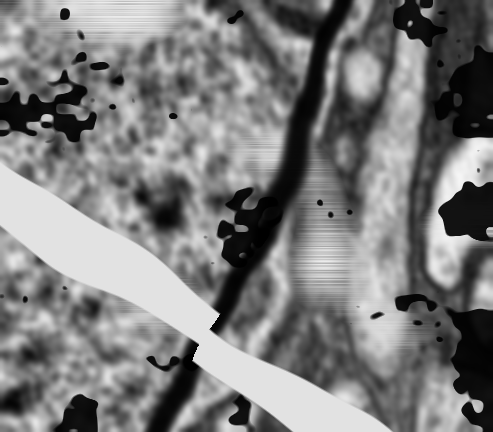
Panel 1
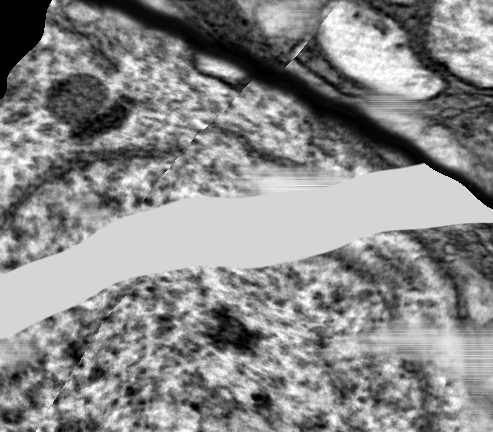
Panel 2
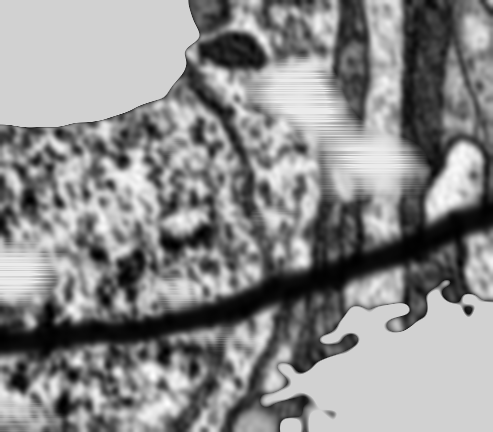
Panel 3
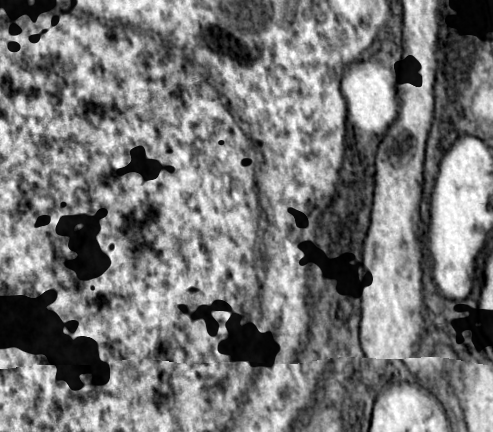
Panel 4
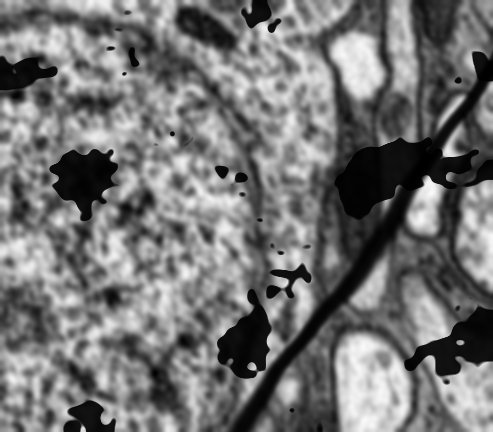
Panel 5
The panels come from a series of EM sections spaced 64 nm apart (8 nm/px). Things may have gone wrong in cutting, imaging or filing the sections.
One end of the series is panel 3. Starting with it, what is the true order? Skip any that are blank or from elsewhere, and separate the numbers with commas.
3, 1, 2, 4, 5

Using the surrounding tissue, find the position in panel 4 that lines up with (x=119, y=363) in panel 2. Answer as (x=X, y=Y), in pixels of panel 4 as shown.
(x=54, y=159)

